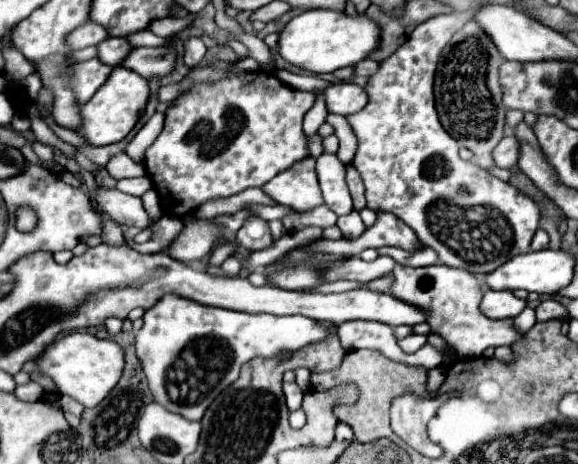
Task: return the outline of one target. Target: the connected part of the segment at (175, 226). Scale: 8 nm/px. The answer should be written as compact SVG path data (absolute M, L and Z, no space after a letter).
M164 215L156 225L151 227L151 238L142 244L137 244L131 239L125 239L135 250L143 254L162 252L178 236L183 229L183 223L177 217Z

